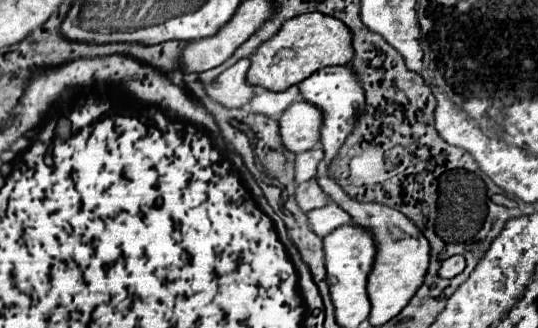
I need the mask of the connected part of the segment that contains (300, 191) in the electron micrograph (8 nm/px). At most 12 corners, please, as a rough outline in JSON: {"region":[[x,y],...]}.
{"region":[[315,179],[299,183],[295,201],[303,213],[327,203]]}

